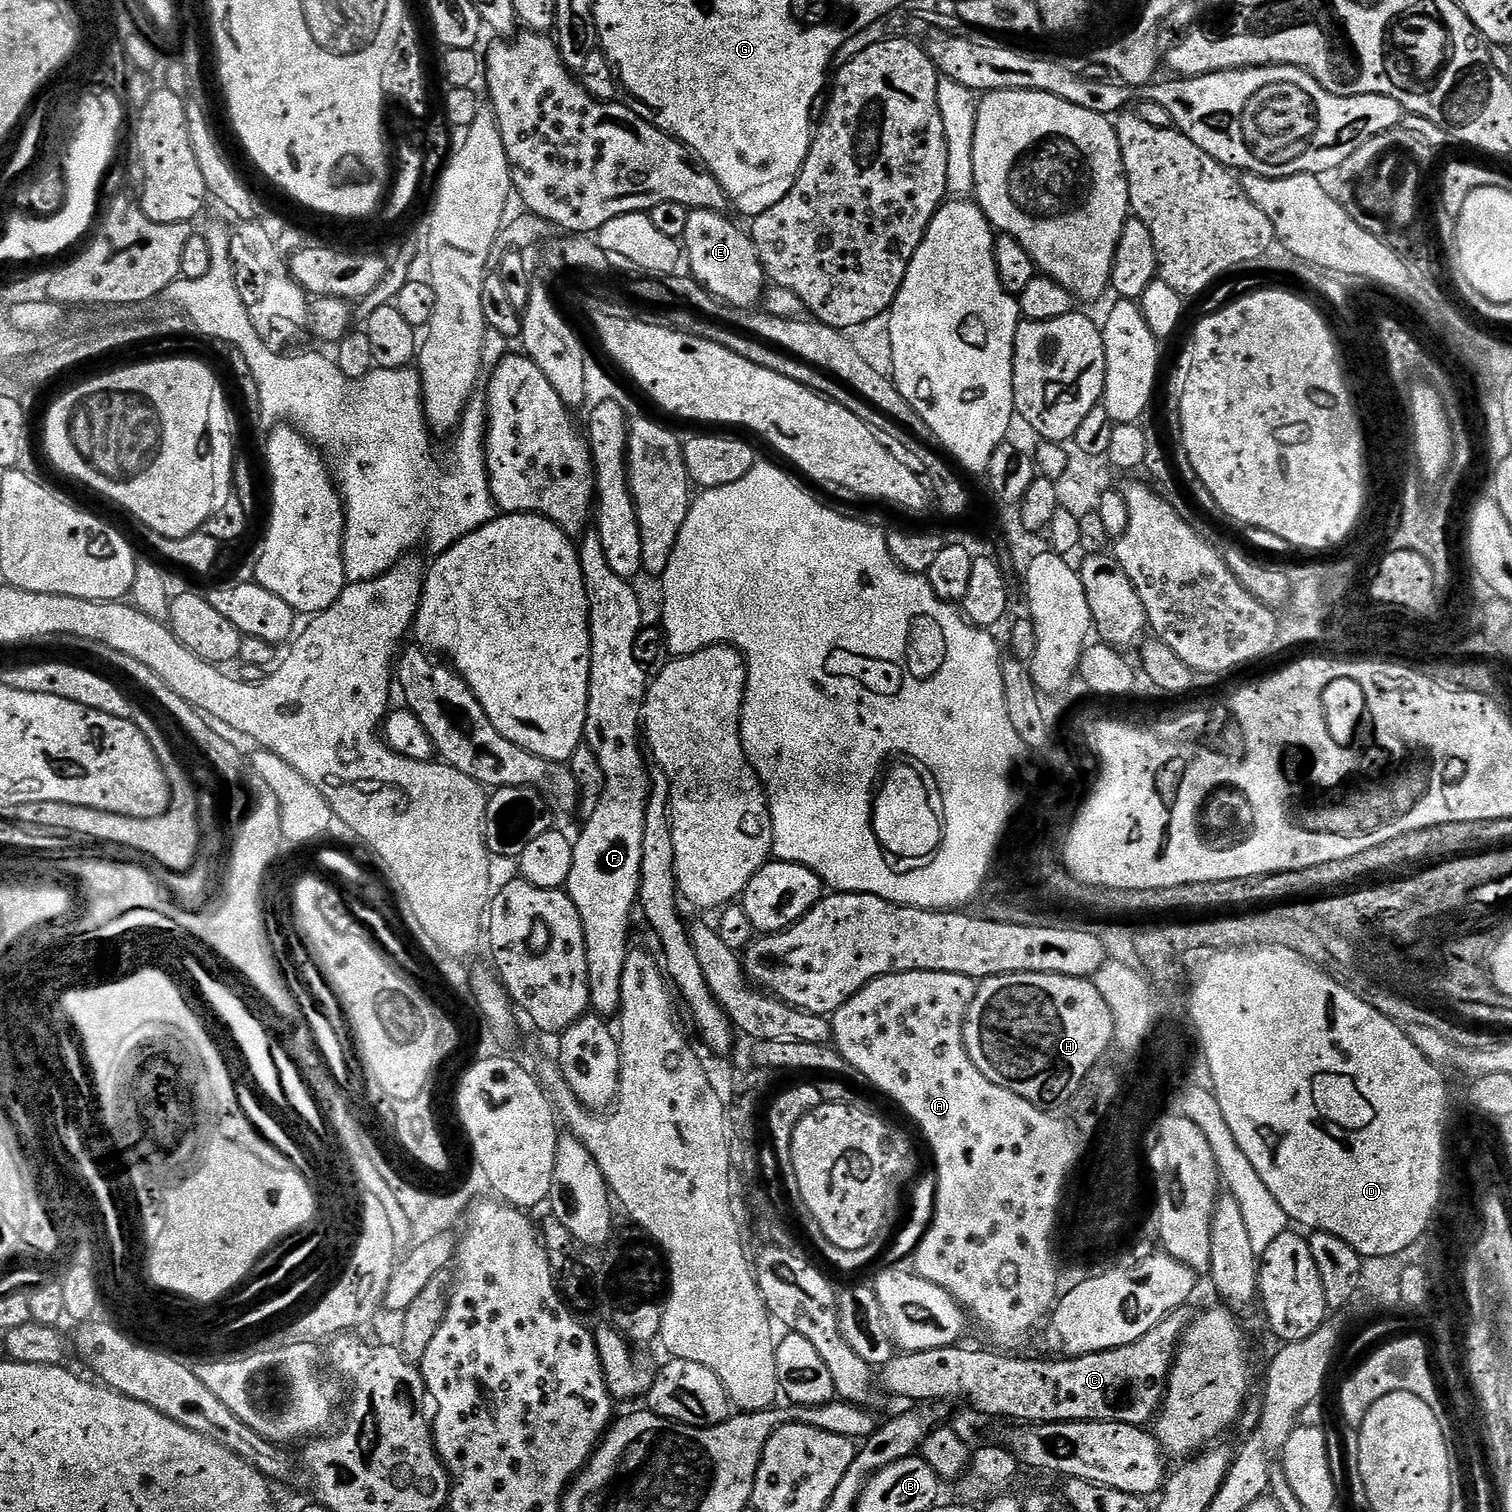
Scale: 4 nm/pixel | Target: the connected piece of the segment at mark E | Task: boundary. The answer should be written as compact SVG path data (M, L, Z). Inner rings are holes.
M701 208L690 211L686 234L682 241L693 280L710 290L719 300L735 308L756 308L763 301L766 291L764 267L752 244L751 235L727 220L724 212L711 212Z

